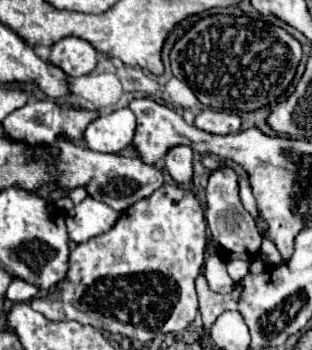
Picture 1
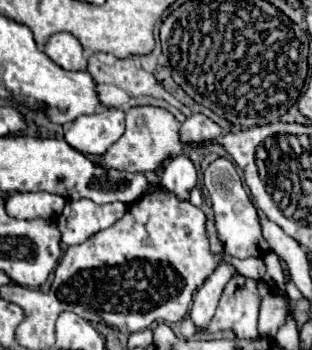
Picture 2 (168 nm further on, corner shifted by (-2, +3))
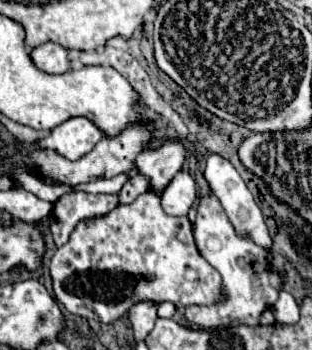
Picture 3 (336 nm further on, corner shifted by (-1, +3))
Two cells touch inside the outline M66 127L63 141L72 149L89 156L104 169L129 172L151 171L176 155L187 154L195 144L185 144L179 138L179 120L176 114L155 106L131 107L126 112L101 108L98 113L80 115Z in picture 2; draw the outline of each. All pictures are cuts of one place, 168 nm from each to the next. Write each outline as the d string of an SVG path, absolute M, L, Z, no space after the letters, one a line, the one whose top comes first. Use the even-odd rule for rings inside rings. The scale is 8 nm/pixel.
M155 106L131 107L125 112L125 131L101 157L95 158L97 165L104 169L124 170L129 172L151 171L159 168L160 164L176 155L187 154L195 144L185 144L179 138L179 120L176 114L167 109Z
M101 108L98 113L80 115L66 127L63 141L93 159L101 157L125 131L125 112Z

